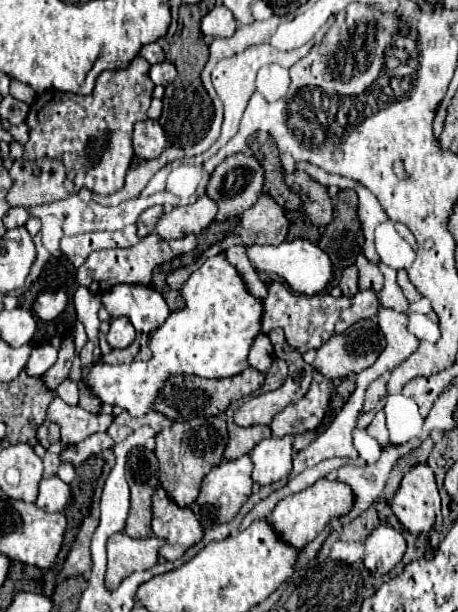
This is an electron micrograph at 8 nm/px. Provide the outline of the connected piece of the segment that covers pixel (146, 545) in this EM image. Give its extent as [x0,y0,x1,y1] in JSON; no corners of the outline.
[105,533,163,591]

